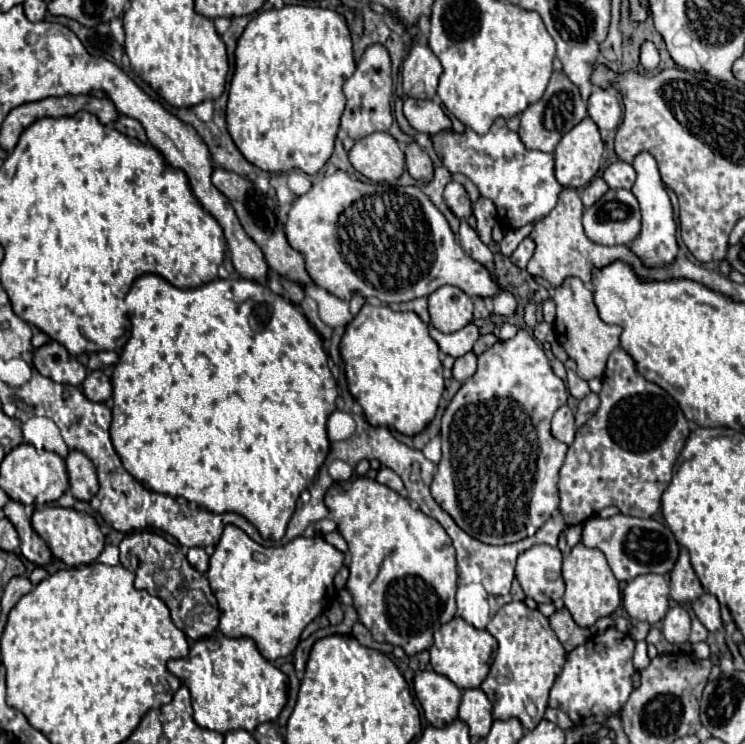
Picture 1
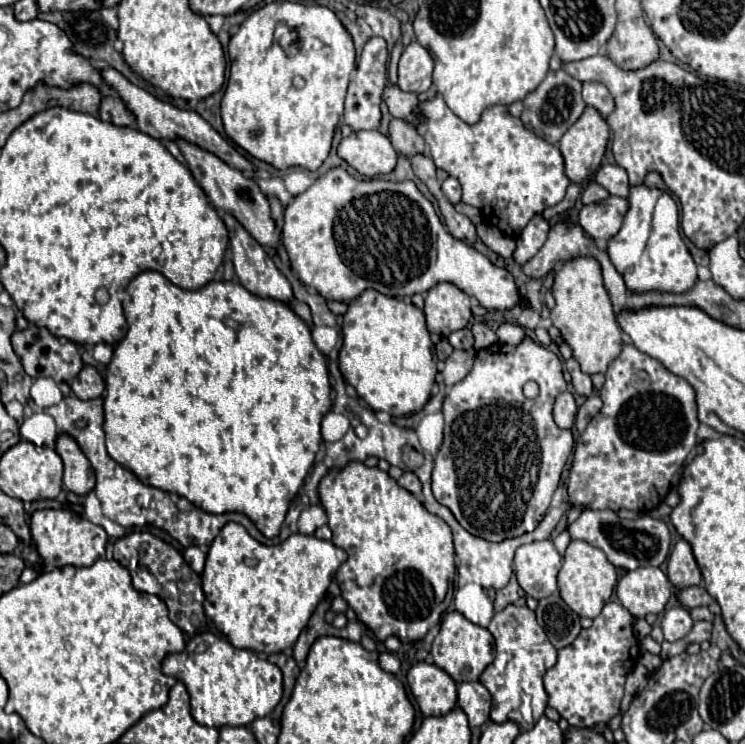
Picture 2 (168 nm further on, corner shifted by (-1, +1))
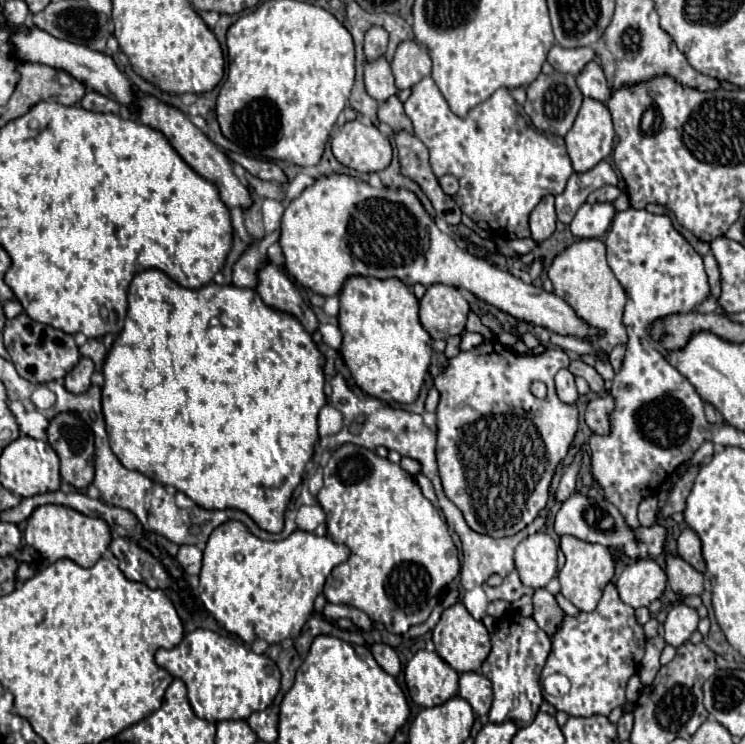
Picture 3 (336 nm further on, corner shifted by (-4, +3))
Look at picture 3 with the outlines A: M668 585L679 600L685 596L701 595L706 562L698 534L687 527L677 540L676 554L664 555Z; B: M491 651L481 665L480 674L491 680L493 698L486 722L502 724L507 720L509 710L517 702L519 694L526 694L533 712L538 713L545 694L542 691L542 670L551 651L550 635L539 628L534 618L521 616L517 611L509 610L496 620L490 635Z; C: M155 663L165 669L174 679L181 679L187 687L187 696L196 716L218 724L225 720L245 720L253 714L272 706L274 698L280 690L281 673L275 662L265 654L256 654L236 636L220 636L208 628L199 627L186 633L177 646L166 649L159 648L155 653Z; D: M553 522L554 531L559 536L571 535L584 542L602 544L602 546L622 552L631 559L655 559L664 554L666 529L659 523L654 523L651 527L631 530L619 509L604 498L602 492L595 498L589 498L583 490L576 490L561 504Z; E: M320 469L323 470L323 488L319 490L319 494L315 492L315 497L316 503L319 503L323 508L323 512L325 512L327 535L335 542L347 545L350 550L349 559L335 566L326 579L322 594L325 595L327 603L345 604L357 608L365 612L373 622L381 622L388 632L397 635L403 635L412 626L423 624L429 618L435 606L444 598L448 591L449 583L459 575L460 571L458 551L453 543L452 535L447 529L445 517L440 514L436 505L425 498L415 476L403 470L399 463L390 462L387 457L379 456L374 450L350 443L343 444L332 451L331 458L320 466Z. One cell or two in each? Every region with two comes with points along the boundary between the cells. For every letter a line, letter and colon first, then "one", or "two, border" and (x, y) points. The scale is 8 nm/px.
A: two, border (676, 552), (680, 557), (704, 573)
B: one
C: one
D: one
E: one

